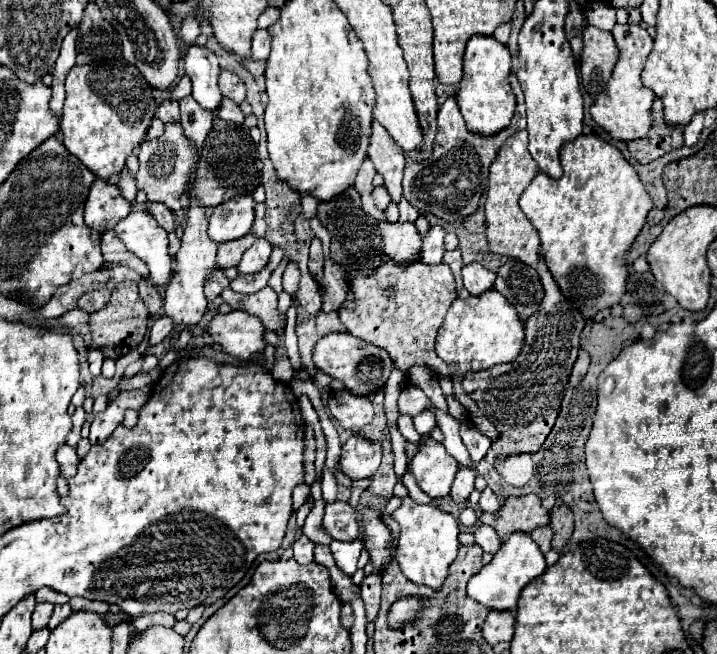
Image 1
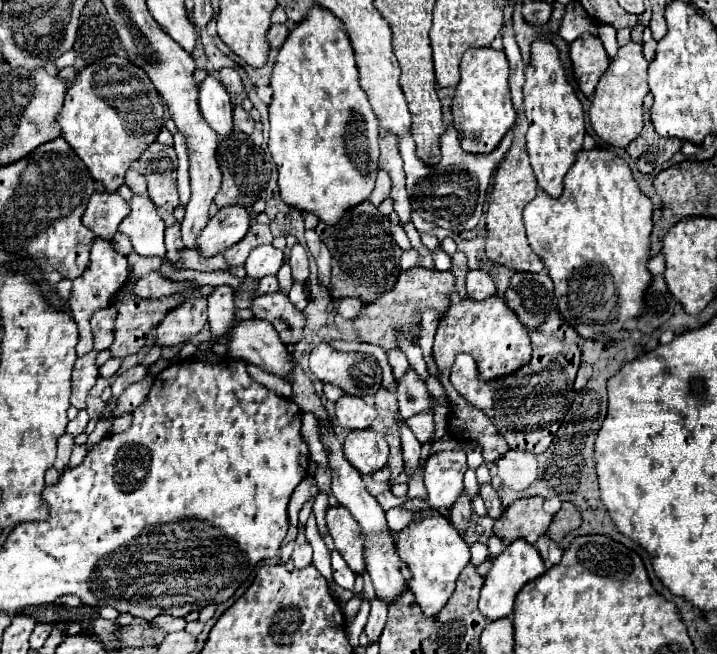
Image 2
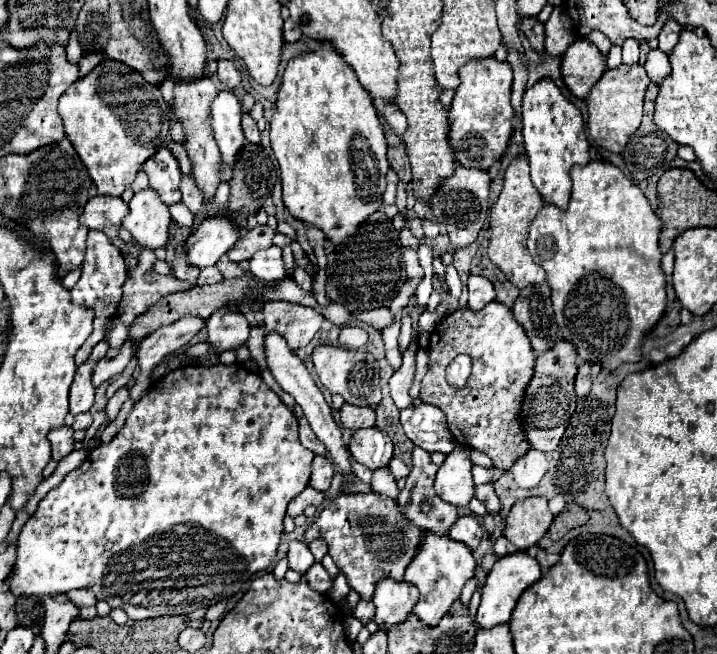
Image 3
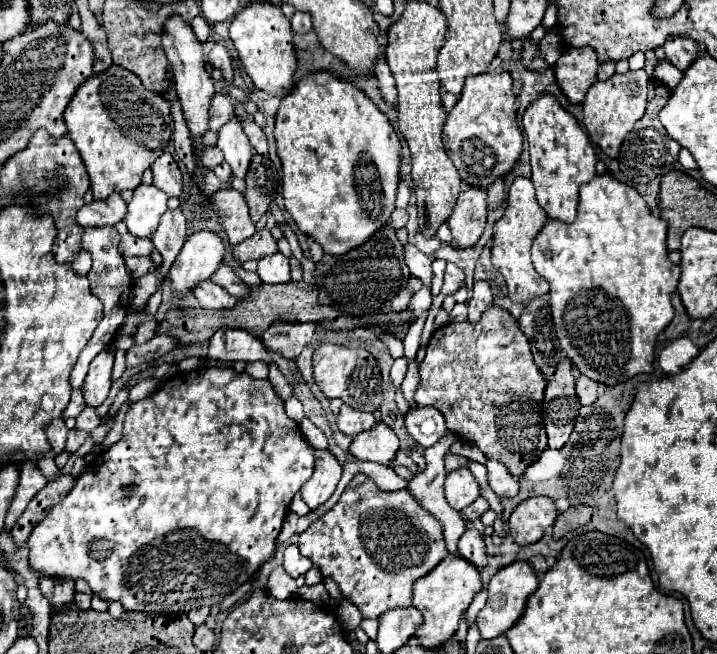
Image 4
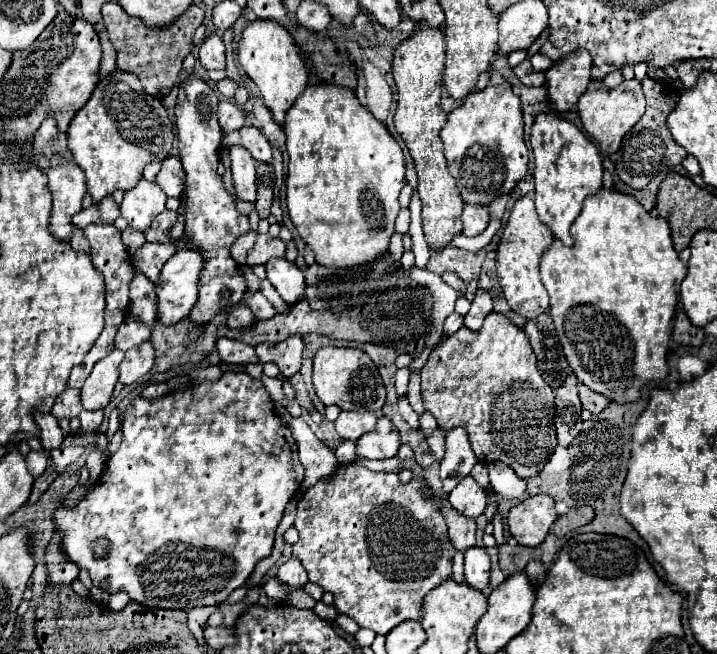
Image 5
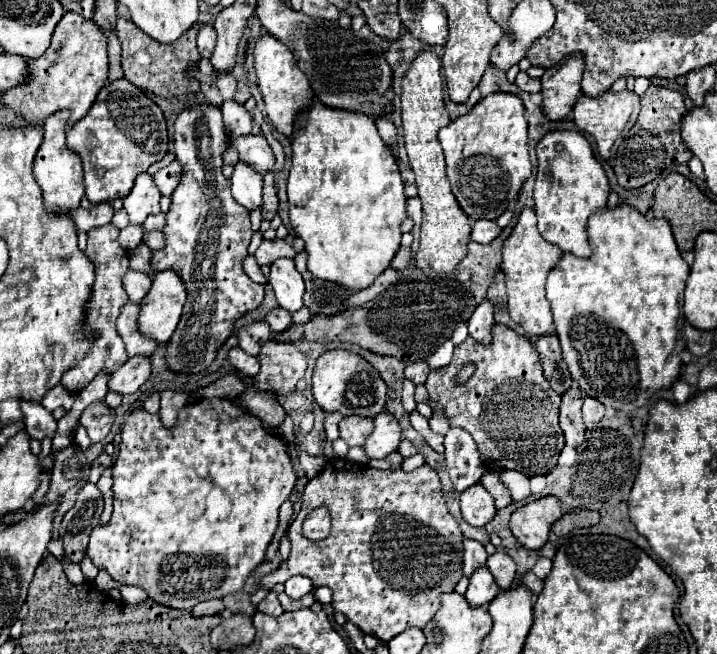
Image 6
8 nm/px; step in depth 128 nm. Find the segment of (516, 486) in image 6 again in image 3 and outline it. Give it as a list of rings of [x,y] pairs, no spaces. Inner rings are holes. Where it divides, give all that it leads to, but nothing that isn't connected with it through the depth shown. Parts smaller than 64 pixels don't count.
[[[472,466],[472,476],[474,476],[474,484],[486,484],[486,482],[494,482],[494,472],[482,468],[482,466]]]

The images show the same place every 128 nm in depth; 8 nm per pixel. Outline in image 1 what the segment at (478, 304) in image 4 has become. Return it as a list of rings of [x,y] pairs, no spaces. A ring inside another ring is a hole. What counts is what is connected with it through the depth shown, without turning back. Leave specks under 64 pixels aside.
[[[470,262],[470,264],[464,264],[464,268],[462,268],[462,278],[464,278],[464,288],[466,288],[470,294],[478,296],[480,292],[486,292],[486,290],[492,288],[496,274],[490,272],[490,270],[486,270],[486,268],[484,268],[482,264],[478,264],[478,262]]]

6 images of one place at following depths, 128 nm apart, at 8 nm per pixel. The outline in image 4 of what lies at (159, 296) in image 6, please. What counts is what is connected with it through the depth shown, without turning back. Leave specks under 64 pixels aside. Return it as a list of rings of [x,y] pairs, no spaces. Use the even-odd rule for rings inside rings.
[[[200,230],[192,234],[184,242],[178,258],[170,268],[172,288],[180,294],[186,294],[198,282],[210,278],[210,274],[220,266],[224,252],[224,240],[216,232]]]

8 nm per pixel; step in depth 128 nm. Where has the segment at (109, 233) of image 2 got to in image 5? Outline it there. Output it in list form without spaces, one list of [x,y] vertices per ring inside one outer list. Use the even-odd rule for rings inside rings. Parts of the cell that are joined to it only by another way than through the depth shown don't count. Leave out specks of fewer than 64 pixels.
[[[112,196],[104,198],[98,204],[92,204],[86,210],[80,210],[76,216],[72,216],[72,224],[76,228],[86,228],[88,224],[112,224],[120,216],[118,204]]]

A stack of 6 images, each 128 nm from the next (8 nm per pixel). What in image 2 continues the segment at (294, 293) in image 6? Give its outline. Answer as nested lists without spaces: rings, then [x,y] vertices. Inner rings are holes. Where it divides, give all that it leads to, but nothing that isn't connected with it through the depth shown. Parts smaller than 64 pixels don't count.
[[[264,244],[250,252],[244,268],[248,276],[264,278],[268,274],[278,274],[282,260],[284,260],[284,254],[278,248],[274,248],[272,244]]]

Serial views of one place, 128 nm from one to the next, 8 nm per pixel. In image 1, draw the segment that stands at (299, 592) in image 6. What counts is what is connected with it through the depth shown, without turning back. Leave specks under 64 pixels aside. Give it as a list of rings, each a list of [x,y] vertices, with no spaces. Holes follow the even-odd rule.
[[[302,534],[302,536],[292,544],[292,548],[294,548],[294,560],[296,560],[298,564],[308,564],[308,562],[314,560],[314,542],[310,542],[308,536]]]

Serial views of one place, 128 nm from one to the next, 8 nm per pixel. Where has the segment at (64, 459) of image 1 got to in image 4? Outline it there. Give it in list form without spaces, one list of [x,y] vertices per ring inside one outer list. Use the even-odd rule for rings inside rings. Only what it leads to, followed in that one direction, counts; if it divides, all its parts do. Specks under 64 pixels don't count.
[[[64,418],[52,420],[52,424],[46,430],[46,436],[48,436],[48,442],[50,442],[54,454],[60,454],[66,446],[66,436],[68,436],[68,428],[64,424]]]

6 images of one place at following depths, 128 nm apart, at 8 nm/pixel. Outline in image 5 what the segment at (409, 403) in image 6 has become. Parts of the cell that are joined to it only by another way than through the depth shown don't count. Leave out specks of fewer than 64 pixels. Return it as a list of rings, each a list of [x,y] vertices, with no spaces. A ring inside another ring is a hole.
[[[400,368],[400,370],[396,372],[396,390],[398,390],[398,396],[404,396],[404,394],[406,394],[408,376],[410,376],[410,368]]]

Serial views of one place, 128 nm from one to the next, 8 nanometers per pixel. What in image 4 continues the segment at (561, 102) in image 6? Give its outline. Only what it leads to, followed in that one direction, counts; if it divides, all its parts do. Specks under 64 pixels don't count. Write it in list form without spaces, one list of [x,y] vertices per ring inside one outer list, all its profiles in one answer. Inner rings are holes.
[[[566,48],[558,62],[554,64],[554,72],[556,72],[556,80],[558,86],[562,88],[562,92],[568,96],[570,102],[580,104],[588,92],[588,88],[596,82],[596,72],[598,72],[598,56],[596,52],[592,52],[592,48]]]

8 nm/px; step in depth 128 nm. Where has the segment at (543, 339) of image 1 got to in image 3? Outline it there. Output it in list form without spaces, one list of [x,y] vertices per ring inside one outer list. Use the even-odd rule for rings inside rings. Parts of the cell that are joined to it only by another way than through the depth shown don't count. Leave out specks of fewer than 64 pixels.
[[[556,340],[556,344],[548,350],[548,352],[542,352],[538,358],[536,358],[536,370],[534,370],[534,376],[532,380],[528,382],[528,388],[524,390],[524,396],[522,396],[522,410],[520,410],[520,424],[526,432],[526,438],[528,438],[528,444],[530,448],[536,448],[540,452],[550,452],[558,446],[562,434],[564,434],[564,428],[568,426],[568,420],[576,408],[576,394],[574,394],[574,376],[576,376],[576,370],[578,370],[578,364],[576,364],[576,358],[578,358],[578,352],[576,348],[572,348],[572,344],[568,344],[566,340]],[[466,354],[456,356],[450,362],[450,366],[446,368],[446,380],[454,388],[464,388],[464,384],[468,382],[468,376],[470,376],[470,366],[472,366],[472,358],[468,358]]]

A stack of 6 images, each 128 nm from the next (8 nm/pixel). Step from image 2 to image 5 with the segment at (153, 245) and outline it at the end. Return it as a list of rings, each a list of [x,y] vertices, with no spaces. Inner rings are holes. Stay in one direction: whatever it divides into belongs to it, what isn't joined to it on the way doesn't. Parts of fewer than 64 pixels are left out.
[[[144,178],[124,194],[124,202],[120,204],[120,212],[126,218],[128,226],[144,232],[152,220],[166,210],[166,194],[154,182],[146,182]]]

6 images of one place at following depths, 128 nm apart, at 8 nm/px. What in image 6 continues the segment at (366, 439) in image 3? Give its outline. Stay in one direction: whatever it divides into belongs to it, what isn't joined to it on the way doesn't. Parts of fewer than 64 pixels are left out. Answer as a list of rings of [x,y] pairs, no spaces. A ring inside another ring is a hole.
[[[380,412],[374,418],[374,430],[368,436],[364,450],[370,458],[386,458],[400,444],[400,424],[390,412]]]

